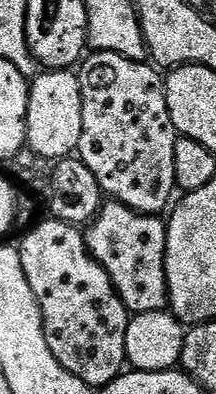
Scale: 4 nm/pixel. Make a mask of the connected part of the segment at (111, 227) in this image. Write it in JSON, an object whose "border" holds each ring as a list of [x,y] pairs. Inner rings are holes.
{"border":[[[115,200],[105,201],[96,213],[96,218],[87,227],[84,243],[95,262],[110,276],[129,315],[169,309],[166,280],[167,239],[168,228],[163,217],[139,214]]]}

